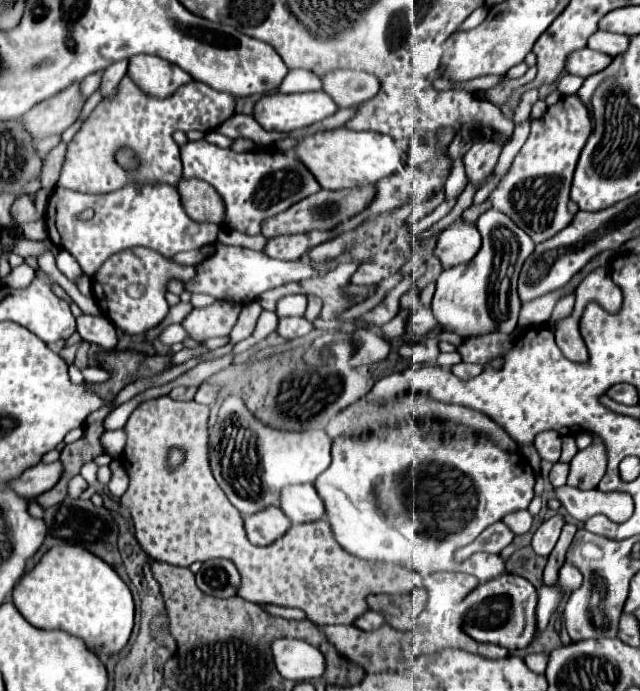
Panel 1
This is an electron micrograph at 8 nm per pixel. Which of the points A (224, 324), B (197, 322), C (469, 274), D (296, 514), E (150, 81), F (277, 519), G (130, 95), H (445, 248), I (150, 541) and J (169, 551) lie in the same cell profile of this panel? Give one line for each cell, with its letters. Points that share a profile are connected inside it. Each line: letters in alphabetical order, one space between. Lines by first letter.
A B
C
D
E
F
G
H
I J

